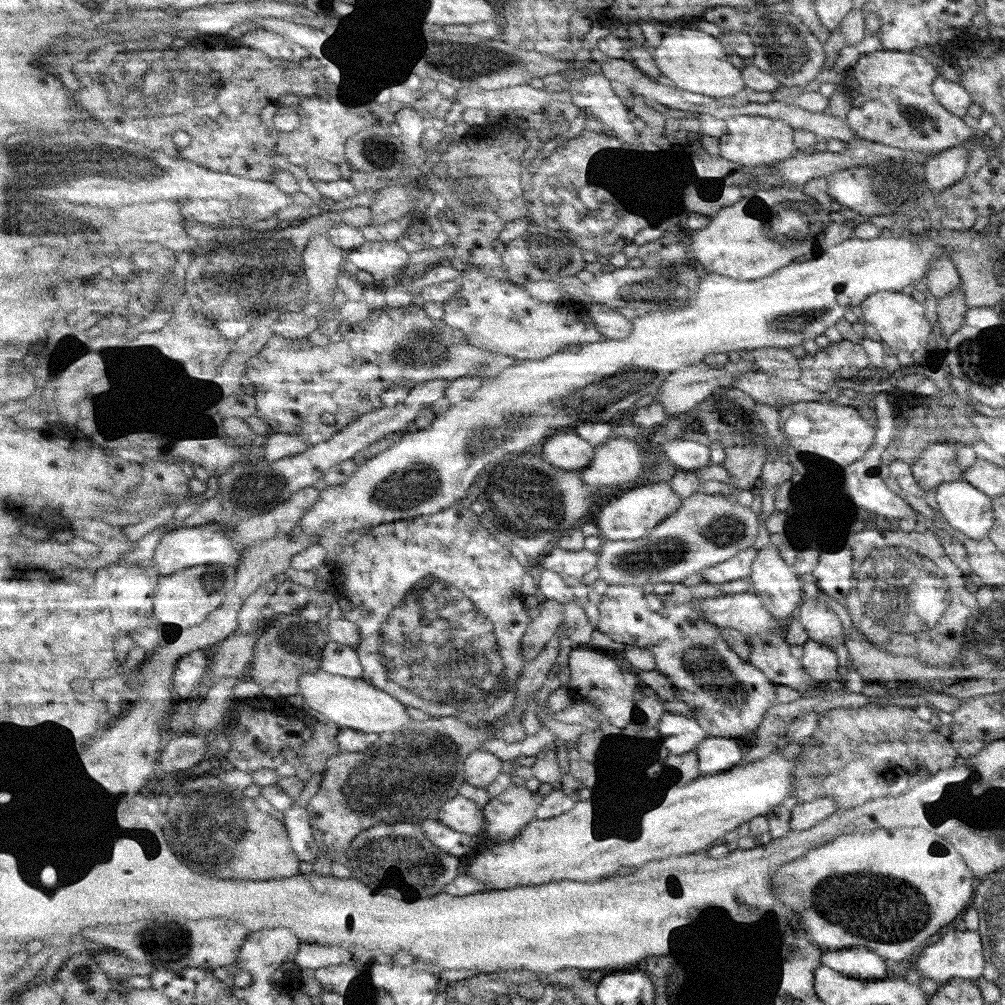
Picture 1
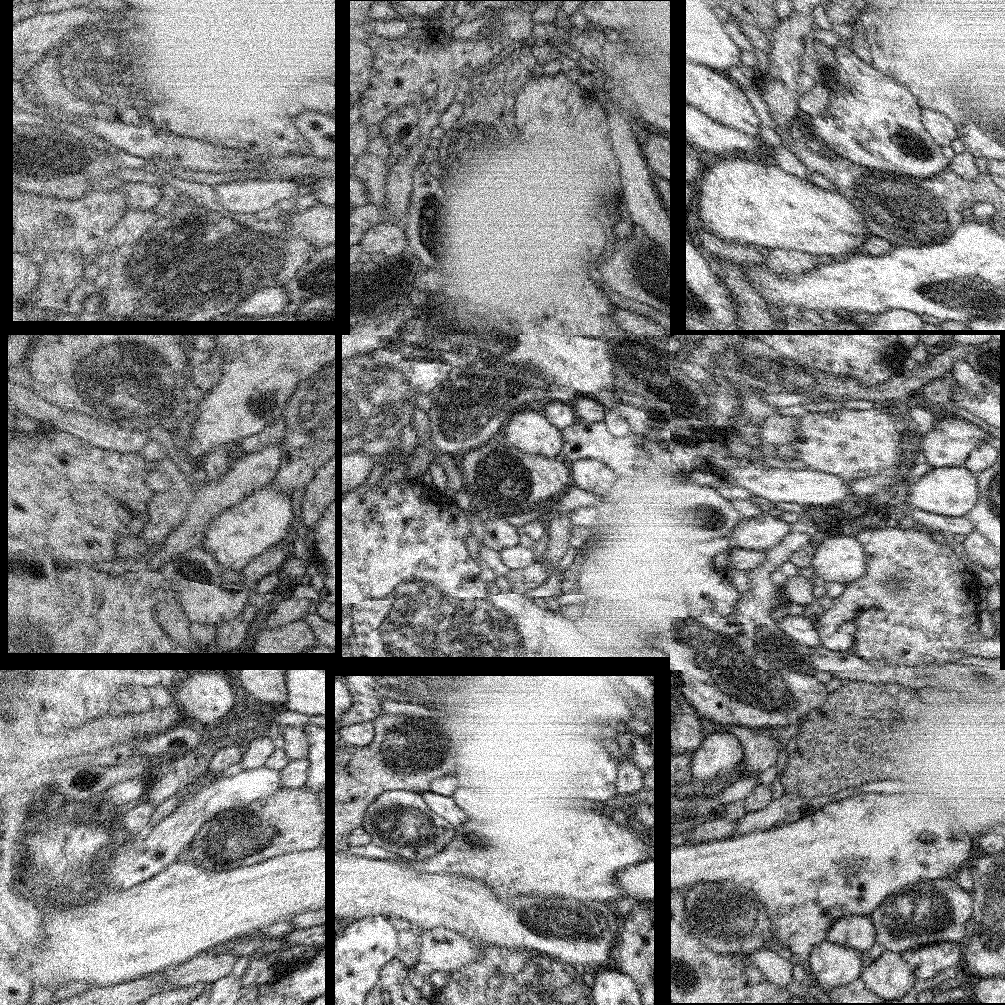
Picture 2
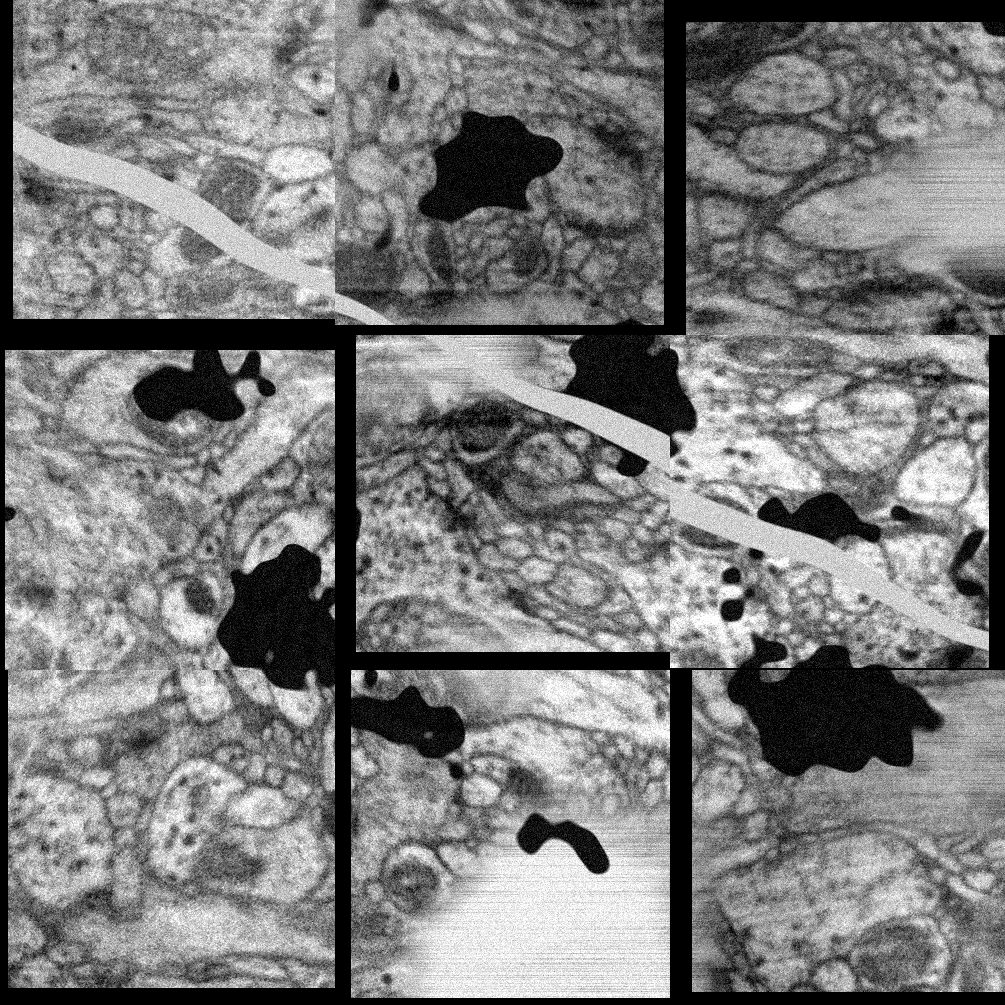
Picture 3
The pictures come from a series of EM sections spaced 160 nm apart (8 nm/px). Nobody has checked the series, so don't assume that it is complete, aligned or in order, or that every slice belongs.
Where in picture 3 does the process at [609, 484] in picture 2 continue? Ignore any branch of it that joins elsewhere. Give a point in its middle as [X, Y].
[625, 485]

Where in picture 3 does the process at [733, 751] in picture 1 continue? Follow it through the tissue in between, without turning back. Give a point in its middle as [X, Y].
[718, 792]

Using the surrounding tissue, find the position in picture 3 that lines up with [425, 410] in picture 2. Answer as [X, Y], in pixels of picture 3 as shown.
[442, 428]

